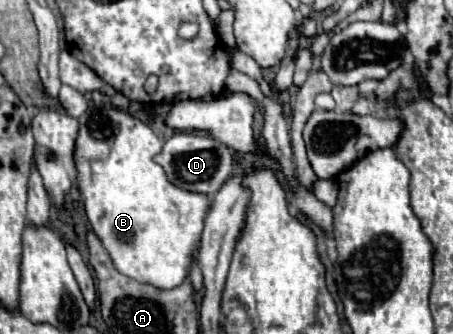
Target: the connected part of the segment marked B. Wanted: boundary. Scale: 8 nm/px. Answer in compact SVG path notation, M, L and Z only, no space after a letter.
M114 106L88 108L80 120L80 130L74 146L74 166L76 166L76 186L82 194L86 216L92 230L102 240L102 246L112 256L116 270L138 282L150 282L152 286L170 290L176 288L190 270L190 256L194 254L194 244L200 240L204 216L208 210L208 198L204 194L194 194L180 190L170 184L162 166L158 166L152 156L162 150L162 140L146 126L142 120L122 112Z

